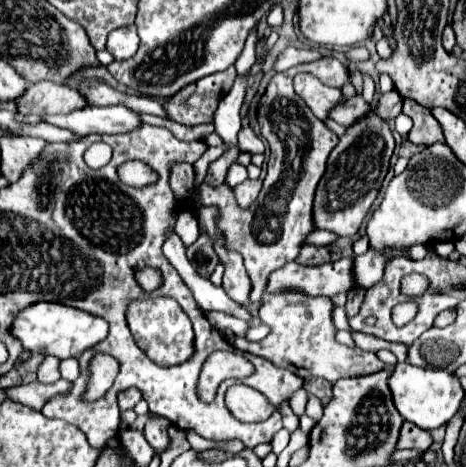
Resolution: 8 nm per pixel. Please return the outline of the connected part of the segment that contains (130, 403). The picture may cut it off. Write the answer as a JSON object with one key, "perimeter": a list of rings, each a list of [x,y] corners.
{"perimeter":[[[127,388],[121,394],[117,394],[117,400],[119,400],[121,410],[131,410],[139,400],[143,400],[143,394],[137,388]]]}

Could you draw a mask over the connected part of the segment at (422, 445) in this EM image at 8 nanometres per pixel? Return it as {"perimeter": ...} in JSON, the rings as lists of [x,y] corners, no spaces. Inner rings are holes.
{"perimeter":[[[405,421],[401,428],[401,438],[397,442],[397,448],[417,448],[417,450],[429,450],[431,446],[431,434],[413,426],[411,422]]]}

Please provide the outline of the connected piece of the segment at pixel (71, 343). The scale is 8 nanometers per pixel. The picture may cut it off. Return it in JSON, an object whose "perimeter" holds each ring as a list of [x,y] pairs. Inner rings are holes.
{"perimeter":[[[57,302],[31,304],[25,310],[19,310],[17,318],[11,324],[11,334],[23,344],[25,350],[33,354],[49,354],[57,358],[79,356],[85,348],[101,342],[107,336],[107,330],[109,326],[103,318]]]}

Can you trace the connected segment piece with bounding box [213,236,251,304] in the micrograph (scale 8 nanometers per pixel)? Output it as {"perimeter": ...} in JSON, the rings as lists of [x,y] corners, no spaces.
{"perimeter":[[[217,238],[213,242],[213,250],[219,256],[219,262],[225,266],[225,274],[223,274],[223,290],[227,292],[229,298],[233,298],[239,304],[247,304],[249,302],[249,290],[251,290],[251,282],[249,276],[245,274],[245,266],[243,266],[243,258],[241,254],[237,254],[235,250],[229,250],[225,246],[225,238]]]}

